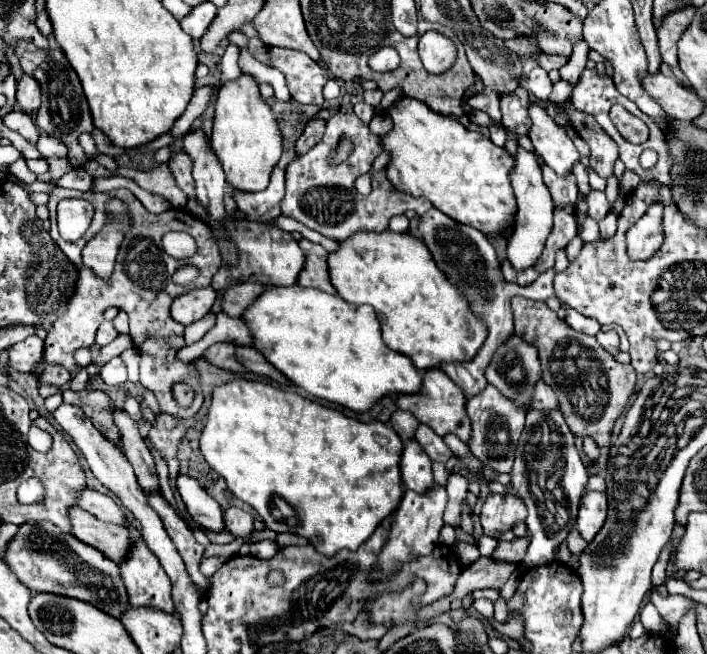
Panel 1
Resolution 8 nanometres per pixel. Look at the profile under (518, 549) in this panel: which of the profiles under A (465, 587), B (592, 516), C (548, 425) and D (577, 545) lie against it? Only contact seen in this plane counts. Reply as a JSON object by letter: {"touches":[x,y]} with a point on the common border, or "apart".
{"A":{"touches":[503,560]},"B":"apart","C":{"touches":[526,550]},"D":"apart"}

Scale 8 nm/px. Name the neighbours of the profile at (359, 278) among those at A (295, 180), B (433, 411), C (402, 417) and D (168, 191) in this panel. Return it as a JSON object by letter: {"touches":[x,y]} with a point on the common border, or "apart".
{"A":{"touches":[366,231]},"B":{"touches":[431,368]},"C":"apart","D":"apart"}

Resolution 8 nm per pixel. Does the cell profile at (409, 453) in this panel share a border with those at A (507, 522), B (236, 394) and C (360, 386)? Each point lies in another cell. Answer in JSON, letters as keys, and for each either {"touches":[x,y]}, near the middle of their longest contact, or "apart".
{"A":"apart","B":{"touches":[399,467]},"C":"apart"}

